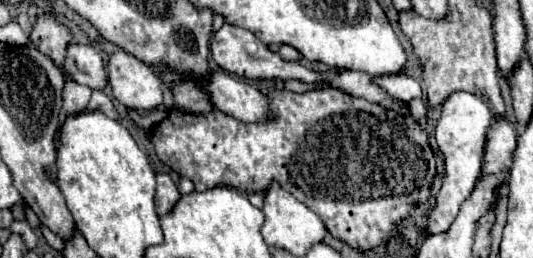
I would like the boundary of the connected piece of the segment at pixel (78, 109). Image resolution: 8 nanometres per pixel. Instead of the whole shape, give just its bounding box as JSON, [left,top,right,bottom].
[59,78,91,126]

